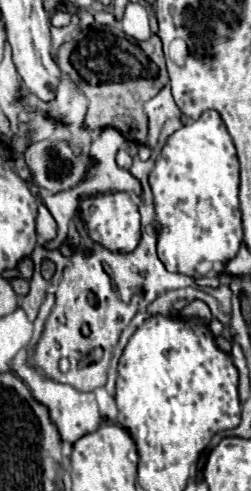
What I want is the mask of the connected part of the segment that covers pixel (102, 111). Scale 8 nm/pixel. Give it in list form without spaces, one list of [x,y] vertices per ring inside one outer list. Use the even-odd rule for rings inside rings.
[[[154,34],[150,40],[144,42],[144,46],[158,46],[156,50],[148,50],[148,54],[154,58],[154,62],[158,64],[158,78],[138,78],[138,80],[126,80],[120,84],[98,84],[98,86],[90,86],[84,84],[84,80],[80,80],[80,76],[76,76],[76,70],[72,68],[72,64],[68,64],[68,56],[72,54],[72,40],[64,42],[58,52],[56,52],[56,64],[62,70],[62,74],[66,74],[74,86],[78,88],[78,92],[82,92],[88,98],[88,110],[86,110],[86,118],[84,118],[84,128],[86,130],[102,130],[102,128],[114,128],[118,130],[126,140],[136,142],[136,144],[144,144],[146,140],[146,132],[148,132],[148,118],[144,116],[144,102],[148,102],[152,96],[156,96],[156,92],[160,92],[160,88],[164,88],[168,84],[168,72],[166,72],[166,60],[162,54],[162,42],[158,40],[158,36]]]

